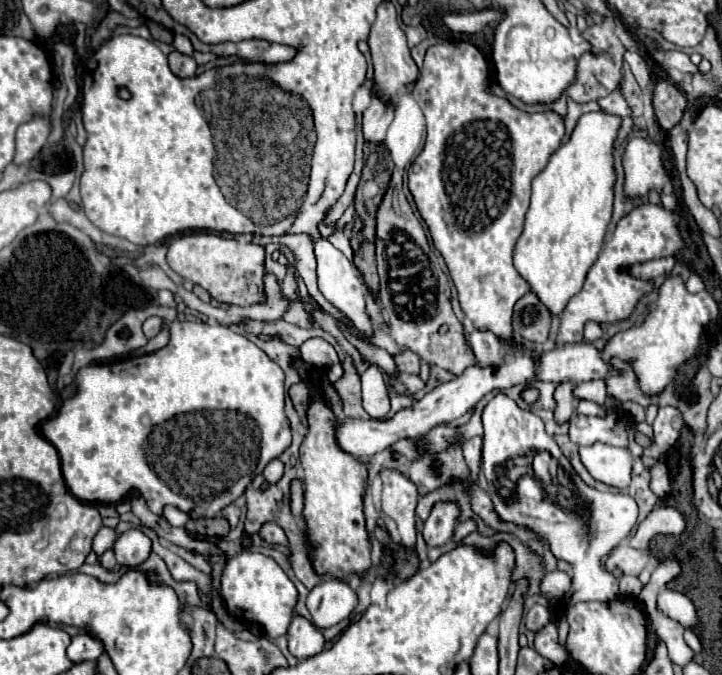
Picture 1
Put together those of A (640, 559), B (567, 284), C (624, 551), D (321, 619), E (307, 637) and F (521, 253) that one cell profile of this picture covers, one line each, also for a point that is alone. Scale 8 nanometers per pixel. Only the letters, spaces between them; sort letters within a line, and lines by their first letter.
A C
B F
D
E

